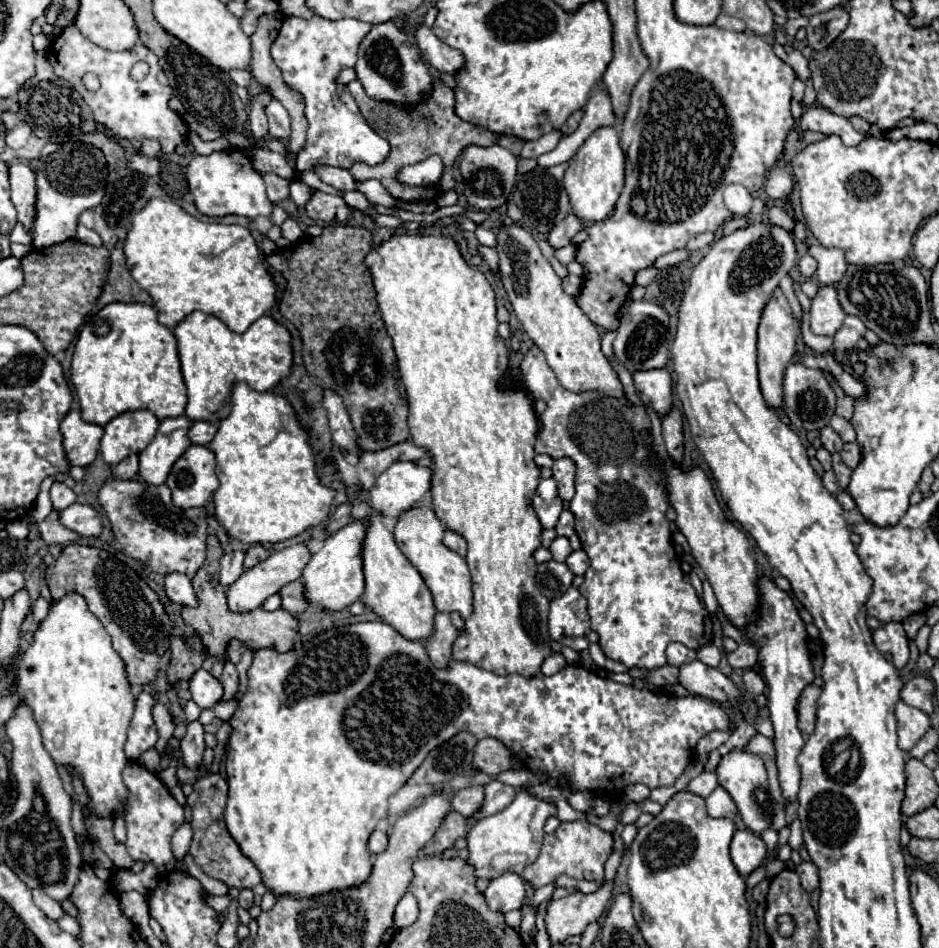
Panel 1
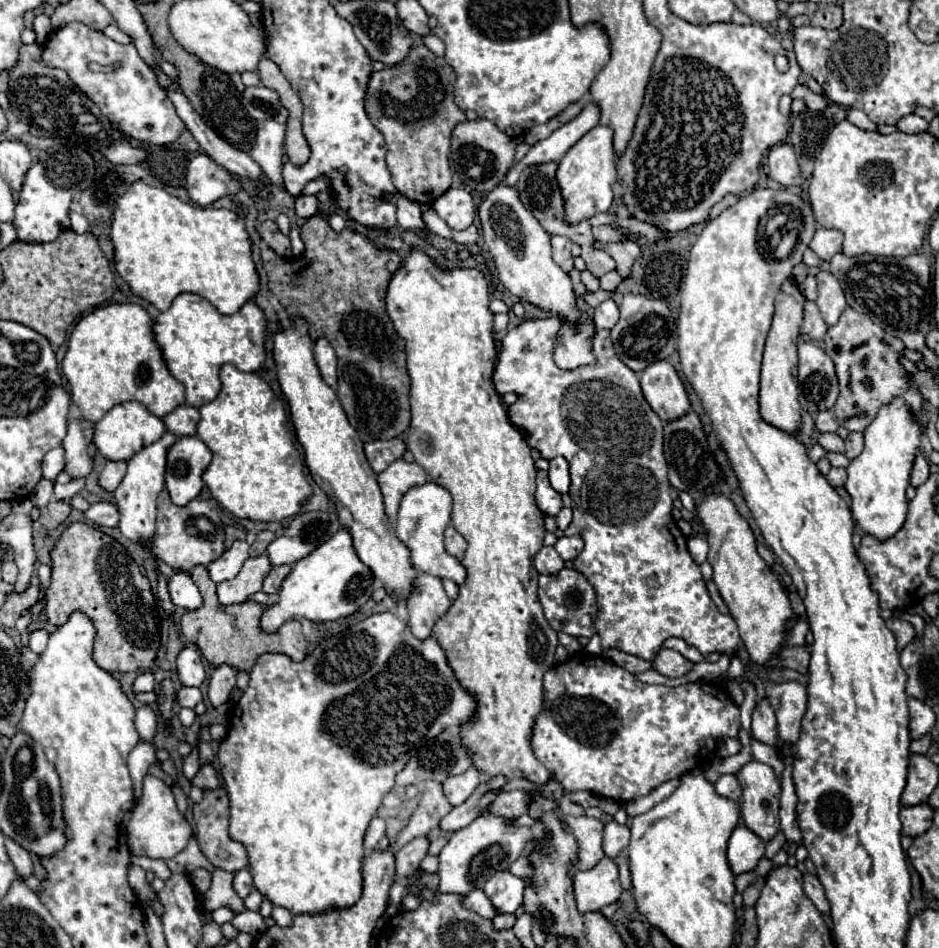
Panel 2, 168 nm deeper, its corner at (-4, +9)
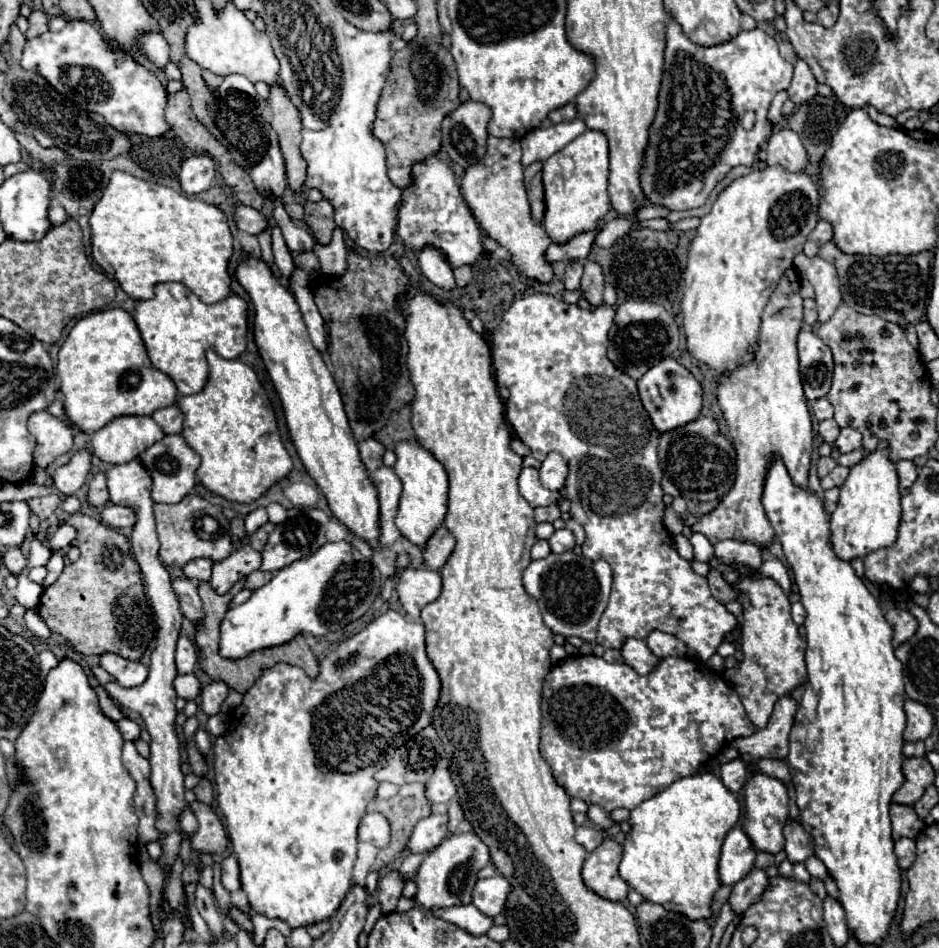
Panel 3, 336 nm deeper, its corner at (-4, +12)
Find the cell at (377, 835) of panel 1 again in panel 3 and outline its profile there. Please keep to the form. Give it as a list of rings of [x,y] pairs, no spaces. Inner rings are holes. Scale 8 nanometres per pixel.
[[[366,814],[358,828],[358,840],[372,842],[378,848],[388,846],[390,842],[390,824],[382,814]]]

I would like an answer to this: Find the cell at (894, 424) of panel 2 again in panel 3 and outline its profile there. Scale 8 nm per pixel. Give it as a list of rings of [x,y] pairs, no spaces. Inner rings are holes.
[[[886,442],[866,454],[866,458],[850,470],[848,480],[840,488],[840,500],[836,510],[830,514],[830,544],[840,560],[864,558],[866,554],[892,546],[900,524],[900,490],[896,464],[888,456]]]

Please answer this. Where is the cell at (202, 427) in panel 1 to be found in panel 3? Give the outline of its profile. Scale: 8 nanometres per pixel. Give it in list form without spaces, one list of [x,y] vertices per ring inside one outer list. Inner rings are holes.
[[[166,406],[162,410],[156,410],[152,418],[156,420],[156,424],[160,424],[164,434],[178,434],[184,422],[184,416],[176,406]]]

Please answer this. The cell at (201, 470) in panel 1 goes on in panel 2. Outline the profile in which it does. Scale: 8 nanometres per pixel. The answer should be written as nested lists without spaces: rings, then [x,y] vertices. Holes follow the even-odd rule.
[[[180,437],[168,451],[166,489],[176,505],[190,503],[204,487],[202,473],[212,461],[212,451],[196,437]]]

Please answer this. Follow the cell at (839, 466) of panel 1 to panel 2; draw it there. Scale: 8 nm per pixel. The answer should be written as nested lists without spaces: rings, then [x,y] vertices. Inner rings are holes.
[[[820,433],[818,443],[820,443],[824,449],[830,449],[830,451],[834,451],[834,453],[844,453],[844,441],[842,441],[842,437],[836,435],[836,433]]]

